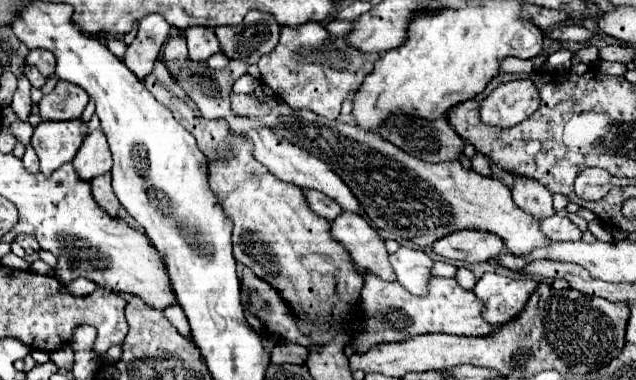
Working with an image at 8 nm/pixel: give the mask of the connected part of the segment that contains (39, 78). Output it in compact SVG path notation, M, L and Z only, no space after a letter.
M26 66L26 68L24 68L24 74L28 76L28 80L30 80L30 84L32 84L34 88L42 88L42 86L46 84L46 80L48 80L48 78L44 78L44 76L42 76L36 68L32 68L32 66Z

